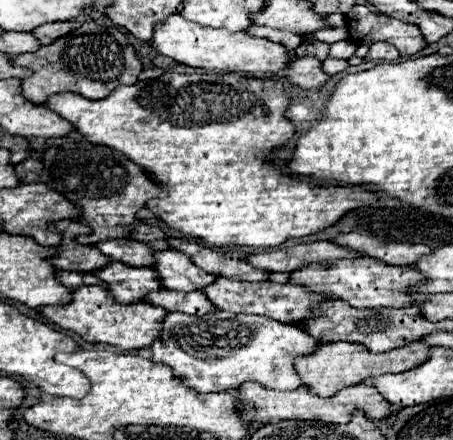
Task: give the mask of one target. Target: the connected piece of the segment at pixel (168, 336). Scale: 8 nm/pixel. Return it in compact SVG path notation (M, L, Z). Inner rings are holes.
M226 311L208 313L204 317L186 315L186 313L168 313L164 321L162 335L152 343L152 361L164 363L174 369L174 373L192 389L200 393L212 393L212 391L232 391L238 389L246 381L258 381L268 389L280 389L280 391L292 391L304 387L300 375L294 369L294 361L304 355L312 355L316 351L318 341L304 333L300 325L284 325L276 323L274 319L268 319L264 315L234 315Z

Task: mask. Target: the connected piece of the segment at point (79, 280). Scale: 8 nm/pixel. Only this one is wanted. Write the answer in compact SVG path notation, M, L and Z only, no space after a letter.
M58 271L60 279L64 283L64 287L68 289L76 289L80 285L92 285L92 279L96 279L94 273L74 273L74 271Z

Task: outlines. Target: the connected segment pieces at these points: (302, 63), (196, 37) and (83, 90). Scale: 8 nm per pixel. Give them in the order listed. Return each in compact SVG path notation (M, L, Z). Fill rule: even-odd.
M314 55L292 61L286 67L284 75L290 83L294 83L302 89L320 89L322 85L326 85L330 81L330 75L324 73L324 69L322 69L322 61Z
M170 15L164 23L160 23L154 31L152 45L158 53L172 57L174 61L196 67L196 69L206 69L214 73L248 73L248 75L266 75L266 73L276 73L286 67L294 57L288 55L286 47L262 37L252 37L246 31L232 33L228 29L212 29L204 27L200 23L192 23L184 19L182 15Z
M96 21L84 23L80 29L76 29L76 33L60 37L56 43L44 45L34 53L18 55L14 59L14 65L22 65L22 67L28 67L34 71L34 75L30 77L30 87L24 87L24 97L32 103L38 103L38 105L44 105L50 95L64 93L64 91L78 93L86 99L104 99L110 95L112 89L118 87L118 83L134 85L138 81L140 71L142 71L142 63L134 55L134 47L128 43L128 37L124 33L116 31L116 27L100 27L100 25L96 25Z

